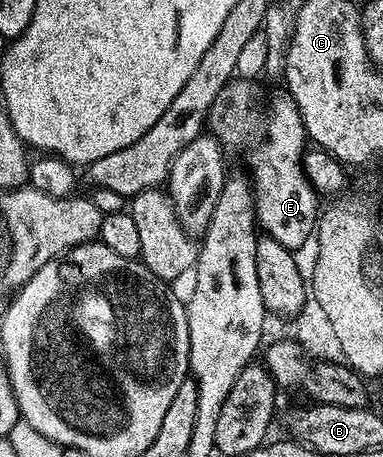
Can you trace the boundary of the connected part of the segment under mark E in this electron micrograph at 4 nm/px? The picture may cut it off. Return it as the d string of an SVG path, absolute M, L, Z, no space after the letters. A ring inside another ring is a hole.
M235 79L216 95L208 118L208 129L227 150L239 149L246 153L250 164L248 176L254 187L254 216L256 225L265 236L291 251L313 238L320 216L320 194L314 190L302 166L302 158L308 152L306 128L300 119L300 111L294 108L290 94L279 91L271 107L270 121L258 110L258 89L254 81Z

